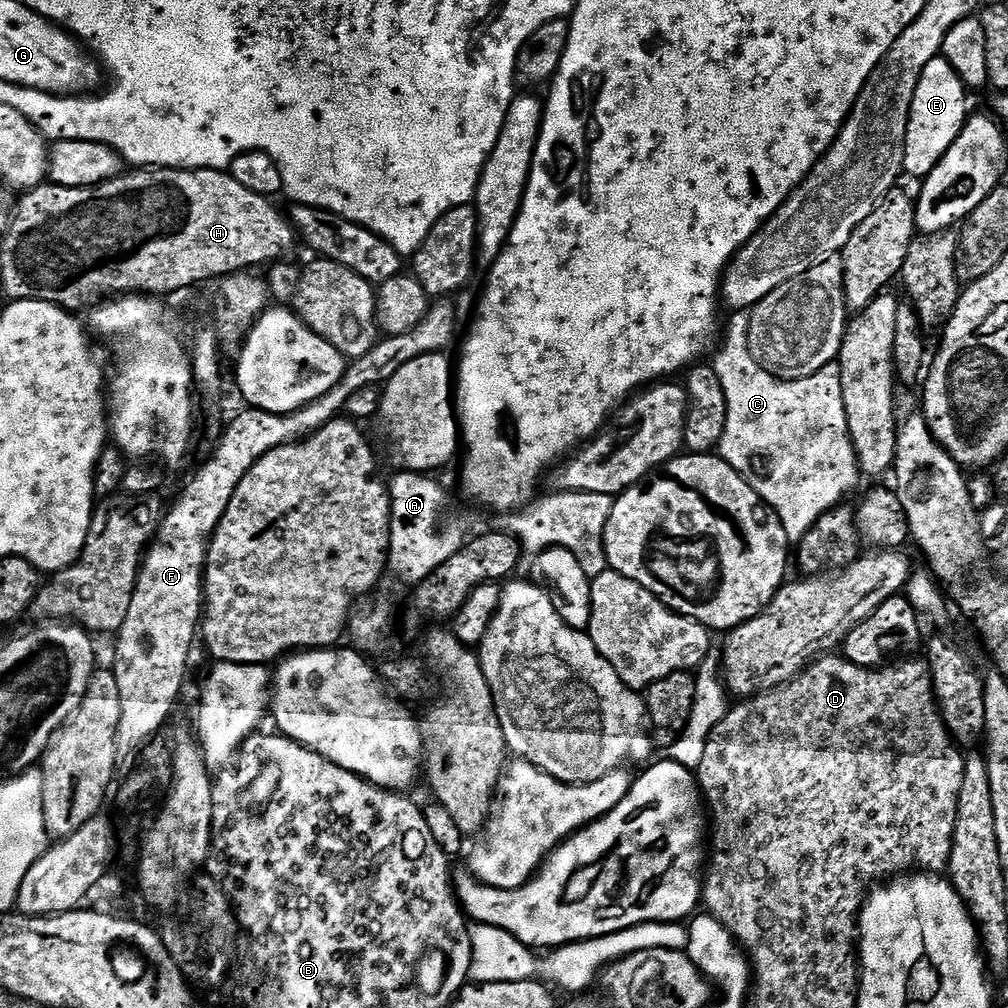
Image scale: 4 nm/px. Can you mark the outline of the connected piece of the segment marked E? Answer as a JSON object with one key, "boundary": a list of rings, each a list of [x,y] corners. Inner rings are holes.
{"boundary":[[[943,57],[931,59],[916,80],[908,107],[907,122],[900,138],[900,163],[917,180],[924,179],[935,168],[956,138],[961,134],[970,110],[966,106],[963,79]]]}

